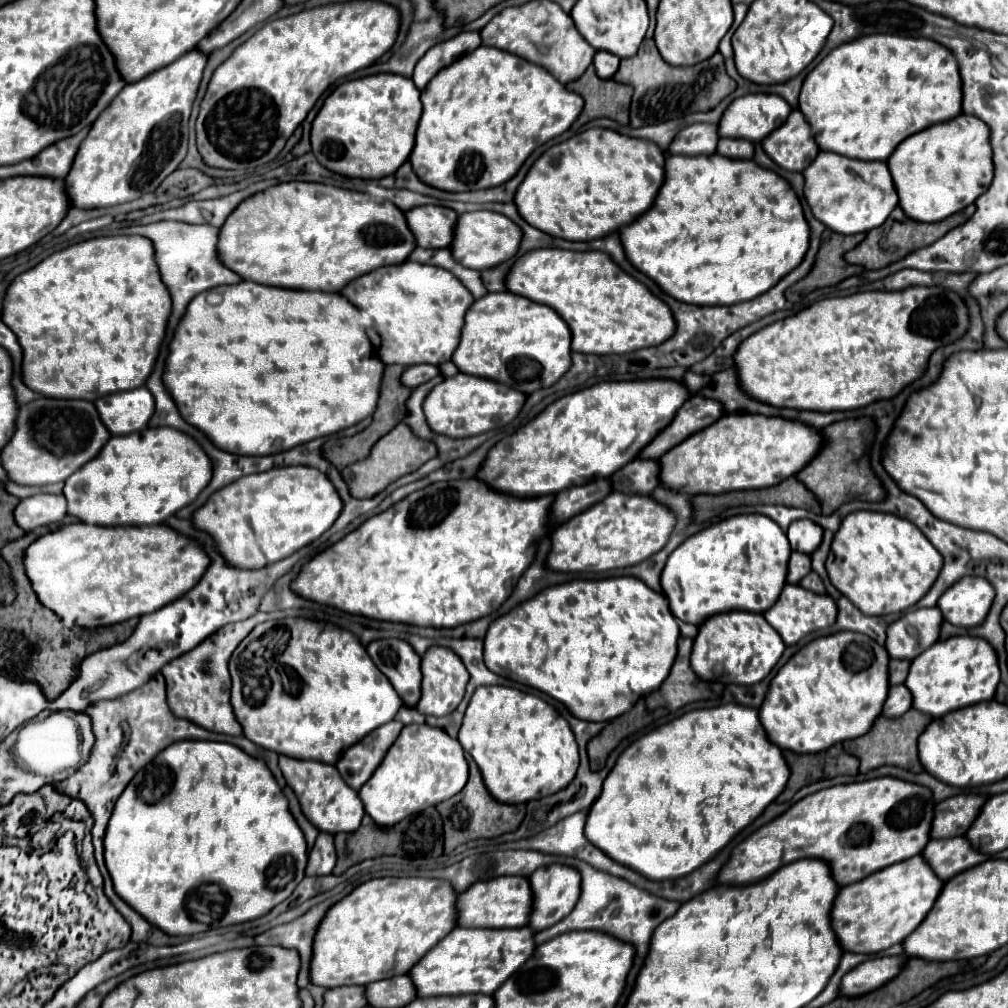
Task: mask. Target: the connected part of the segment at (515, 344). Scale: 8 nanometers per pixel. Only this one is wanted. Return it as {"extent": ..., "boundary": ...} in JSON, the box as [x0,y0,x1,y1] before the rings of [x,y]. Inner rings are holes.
{"extent":[453,292,571,394],"boundary":[[[491,292],[485,298],[479,298],[471,304],[465,316],[465,326],[461,334],[461,342],[453,354],[453,362],[459,372],[495,380],[509,388],[517,388],[519,392],[531,394],[539,388],[553,386],[571,366],[571,332],[561,316],[549,306],[531,302],[523,296],[511,292]]]}

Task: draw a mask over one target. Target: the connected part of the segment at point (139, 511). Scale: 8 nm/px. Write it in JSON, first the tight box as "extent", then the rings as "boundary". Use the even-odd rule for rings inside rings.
{"extent":[63,428,211,526],"boundary":[[[145,428],[127,436],[111,436],[99,456],[89,460],[85,468],[79,468],[65,482],[63,494],[67,498],[67,514],[79,518],[85,524],[95,526],[145,526],[163,524],[177,510],[191,504],[197,494],[211,480],[211,460],[201,446],[183,432],[173,428]]]}

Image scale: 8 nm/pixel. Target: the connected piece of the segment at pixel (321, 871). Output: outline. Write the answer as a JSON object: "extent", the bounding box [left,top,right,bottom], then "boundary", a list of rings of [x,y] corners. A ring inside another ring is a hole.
{"extent":[305,832,335,876],"boundary":[[[321,832],[315,840],[313,850],[309,852],[309,864],[305,874],[307,876],[327,876],[335,868],[335,846],[333,836],[327,832]]]}

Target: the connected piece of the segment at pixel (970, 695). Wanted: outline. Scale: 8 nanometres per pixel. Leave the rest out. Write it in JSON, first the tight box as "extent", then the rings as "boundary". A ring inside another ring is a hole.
{"extent":[905,636,1001,718],"boundary":[[[953,636],[947,640],[939,640],[911,662],[905,686],[913,696],[915,710],[929,714],[931,718],[939,718],[963,706],[993,700],[999,678],[1001,672],[997,654],[989,642],[973,636]]]}

